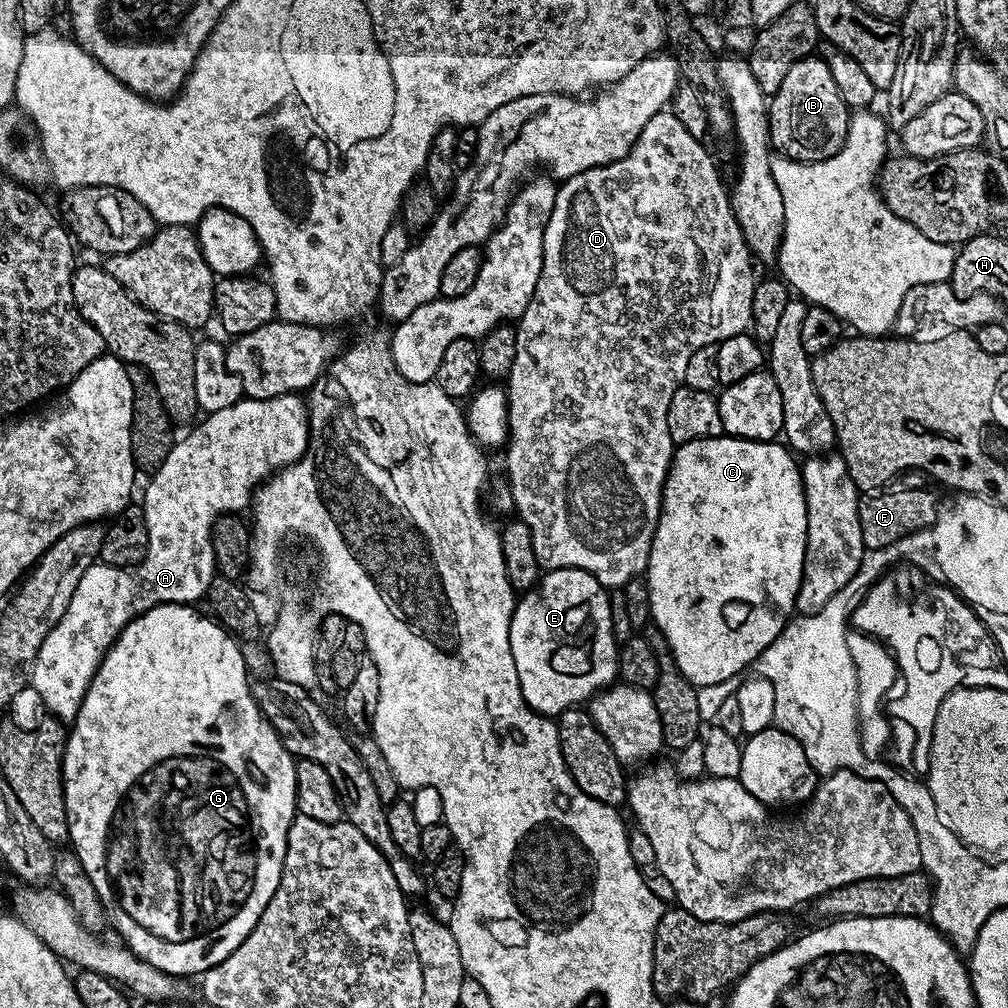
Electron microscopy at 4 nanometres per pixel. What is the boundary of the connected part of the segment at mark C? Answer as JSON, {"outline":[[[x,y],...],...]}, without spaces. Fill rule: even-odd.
{"outline":[[[715,436],[679,445],[673,451],[672,464],[664,479],[664,494],[660,498],[660,517],[654,530],[652,549],[648,555],[646,579],[652,607],[651,623],[659,628],[672,652],[678,670],[697,688],[714,686],[718,682],[736,680],[743,668],[751,669],[756,659],[778,638],[796,612],[796,595],[804,577],[804,551],[806,550],[806,502],[802,468],[797,457],[783,443],[767,440],[741,440],[738,436]]]}

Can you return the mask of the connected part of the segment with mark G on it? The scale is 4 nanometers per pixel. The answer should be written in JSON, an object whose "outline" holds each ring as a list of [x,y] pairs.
{"outline":[[[155,604],[153,608],[146,610],[142,615],[135,616],[120,631],[118,638],[108,647],[108,652],[101,658],[100,665],[96,668],[94,678],[80,703],[78,714],[75,720],[71,721],[70,731],[67,733],[64,745],[64,801],[66,802],[66,814],[68,815],[70,848],[82,862],[86,874],[90,874],[90,882],[94,882],[94,890],[98,890],[98,898],[102,902],[102,906],[104,908],[114,906],[114,898],[120,896],[120,890],[122,890],[122,876],[126,874],[126,880],[128,880],[134,874],[136,868],[150,868],[150,870],[154,868],[154,876],[158,876],[160,870],[164,870],[162,866],[166,866],[166,870],[170,868],[170,874],[174,872],[174,876],[180,882],[180,896],[178,896],[178,902],[180,902],[180,978],[190,978],[195,972],[203,974],[210,971],[214,966],[218,966],[230,954],[234,954],[234,950],[238,950],[238,946],[242,946],[242,942],[250,934],[250,930],[254,930],[262,910],[266,910],[270,898],[274,898],[274,894],[280,885],[280,875],[282,874],[282,866],[286,858],[286,846],[288,845],[288,830],[292,825],[292,819],[298,815],[296,810],[296,760],[284,748],[275,726],[268,721],[268,717],[265,716],[258,705],[253,686],[251,688],[248,685],[250,673],[247,666],[244,665],[244,654],[241,645],[239,643],[235,644],[237,641],[234,639],[233,633],[229,632],[227,628],[222,627],[215,619],[209,618],[203,611],[201,611],[202,613],[195,612],[194,609],[195,607],[187,604]]]}

